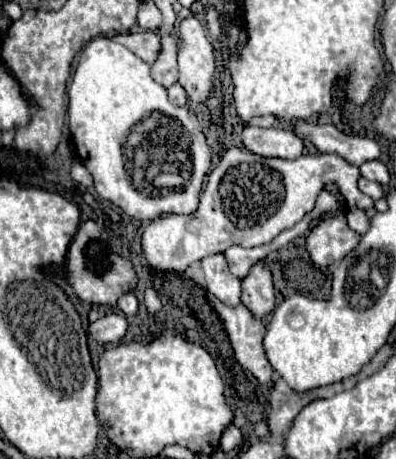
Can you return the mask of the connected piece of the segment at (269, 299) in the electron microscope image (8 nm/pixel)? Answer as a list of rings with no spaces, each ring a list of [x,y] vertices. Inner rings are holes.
[[[253,265],[249,275],[241,281],[243,305],[253,313],[253,317],[263,319],[273,311],[275,295],[273,295],[273,279],[267,265]]]

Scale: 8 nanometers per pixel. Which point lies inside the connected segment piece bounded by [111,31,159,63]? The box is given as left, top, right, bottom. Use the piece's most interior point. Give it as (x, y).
(144, 44)

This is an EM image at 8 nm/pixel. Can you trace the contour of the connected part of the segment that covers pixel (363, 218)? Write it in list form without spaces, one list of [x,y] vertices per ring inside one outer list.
[[[349,207],[348,213],[345,212],[349,227],[354,231],[357,231],[360,235],[364,235],[369,229],[369,218],[364,210],[357,207]]]

